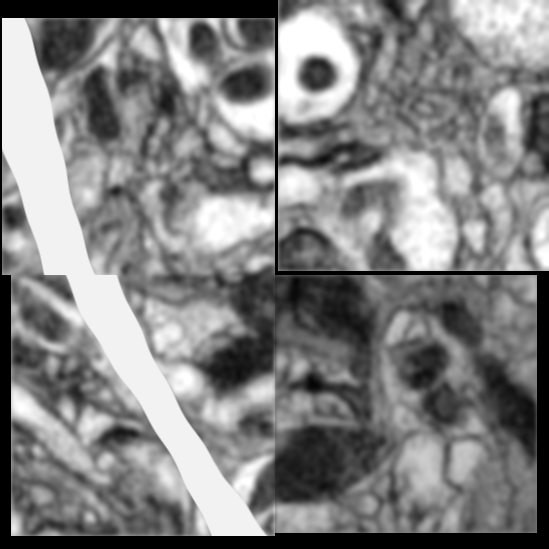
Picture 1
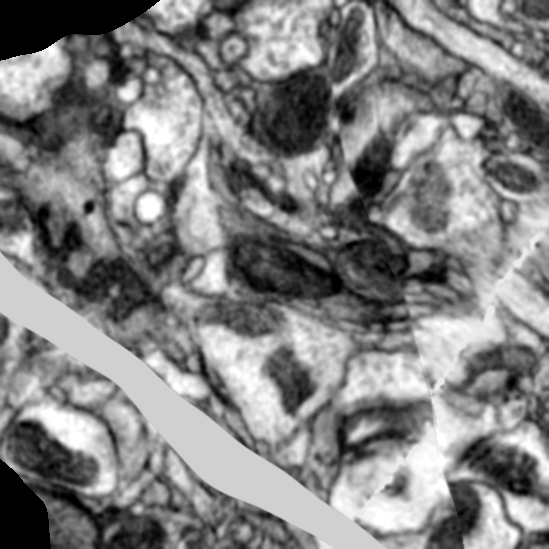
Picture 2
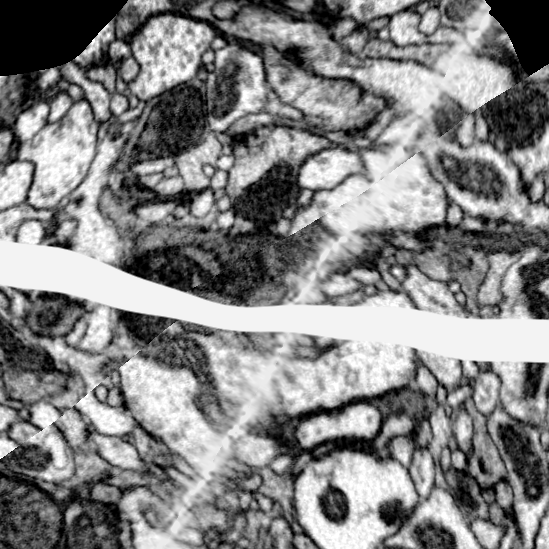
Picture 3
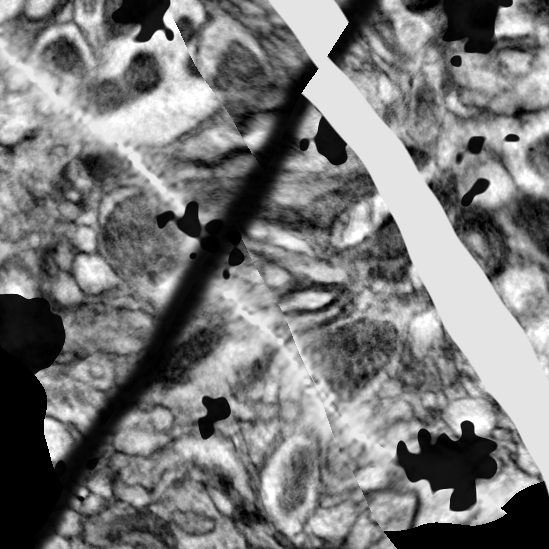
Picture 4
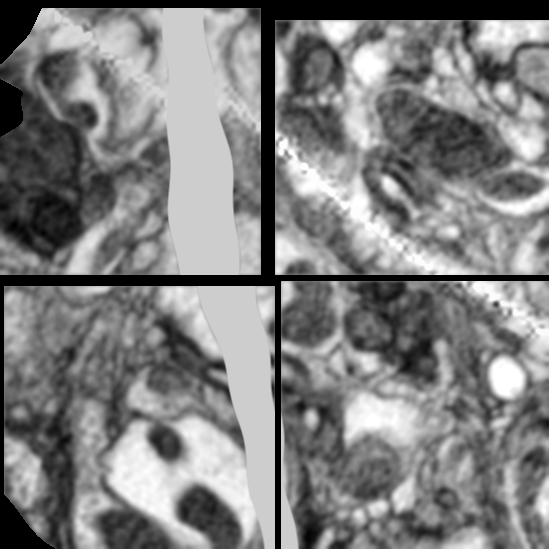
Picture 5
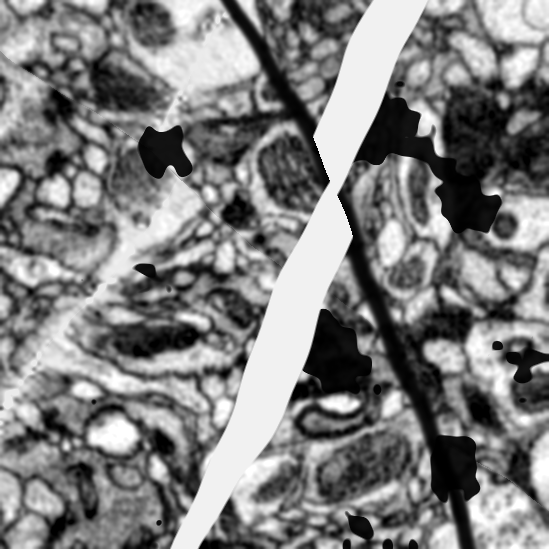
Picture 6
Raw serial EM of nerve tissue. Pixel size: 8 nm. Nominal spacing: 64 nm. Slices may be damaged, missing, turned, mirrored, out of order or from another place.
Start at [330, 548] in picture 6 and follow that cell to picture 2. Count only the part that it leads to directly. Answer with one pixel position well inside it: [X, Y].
[231, 48]

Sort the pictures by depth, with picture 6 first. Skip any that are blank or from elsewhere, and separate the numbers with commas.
6, 4, 5, 1, 3, 2

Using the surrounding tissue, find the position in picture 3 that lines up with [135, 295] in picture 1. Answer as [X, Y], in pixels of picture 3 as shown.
[453, 211]

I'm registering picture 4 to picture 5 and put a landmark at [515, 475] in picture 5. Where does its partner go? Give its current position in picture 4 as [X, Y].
[96, 391]

